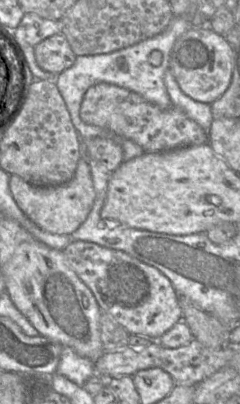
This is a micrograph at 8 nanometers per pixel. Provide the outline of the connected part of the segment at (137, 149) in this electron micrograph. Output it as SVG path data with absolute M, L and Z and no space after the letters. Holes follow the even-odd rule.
M174 16L169 25L161 33L111 53L77 56L74 64L70 68L57 75L56 85L65 101L72 123L79 137L83 139L93 137L112 139L117 144L121 145L123 149L123 161L129 161L142 155L144 153L143 148L135 142L123 138L109 129L83 122L80 117L82 100L86 91L91 86L98 83L109 83L133 91L162 109L172 107L173 105L164 83L164 74L169 69L170 53L176 39L189 28L190 22L187 18ZM153 51L160 51L162 54L162 62L158 66L153 66L149 62L149 55Z

